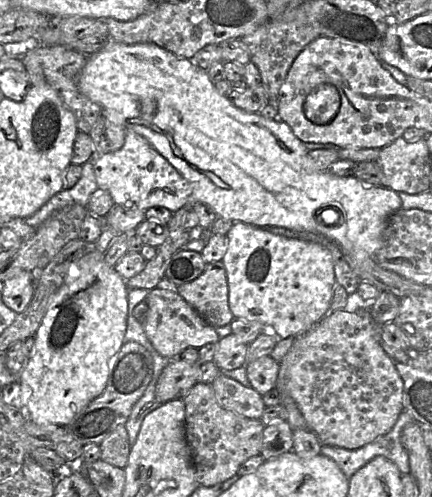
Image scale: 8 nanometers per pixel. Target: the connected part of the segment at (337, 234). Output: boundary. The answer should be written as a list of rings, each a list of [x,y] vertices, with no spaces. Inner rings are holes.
[[[109,38],[108,43],[98,52],[88,57],[87,62],[78,78],[80,91],[93,102],[99,104],[103,109],[118,111],[125,119],[125,128],[133,130],[144,137],[163,157],[165,157],[191,184],[192,200],[184,207],[192,208],[195,202],[202,202],[209,205],[217,217],[231,221],[241,221],[254,226],[282,227],[293,231],[307,231],[324,235],[336,243],[344,257],[352,256],[356,260],[365,260],[374,257],[378,250],[384,245],[384,232],[388,218],[397,210],[402,208],[402,202],[397,192],[384,186],[365,184],[356,177],[339,177],[328,171],[320,173],[307,173],[304,170],[304,157],[309,151],[305,142],[299,140],[291,128],[278,118],[267,119],[259,113],[248,113],[234,106],[227,96],[221,95],[215,89],[206,70],[195,66],[186,58],[178,57],[172,52],[151,43],[125,44],[113,41]],[[325,209],[334,209],[339,214],[339,222],[334,226],[323,223],[321,212]]]

